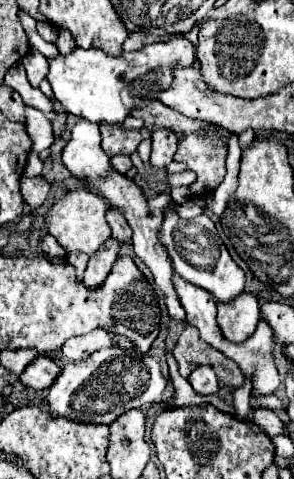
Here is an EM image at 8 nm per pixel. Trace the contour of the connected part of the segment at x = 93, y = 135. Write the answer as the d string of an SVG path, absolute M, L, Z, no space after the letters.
M79 120L73 126L73 130L71 130L71 140L63 148L61 160L63 160L67 170L77 180L83 180L85 184L93 186L111 204L111 208L117 208L121 212L121 216L125 216L127 224L133 228L133 250L135 250L135 254L151 270L151 274L155 278L155 284L165 294L169 316L175 322L183 322L185 320L185 310L179 304L179 296L177 296L177 292L173 288L173 274L175 274L173 272L173 264L169 264L169 254L165 252L165 246L159 242L159 226L163 222L163 212L161 210L153 210L153 216L151 216L151 210L147 206L147 198L145 198L143 188L135 180L127 178L125 174L113 172L111 158L101 148L101 130L99 130L99 124L93 124L89 120Z

